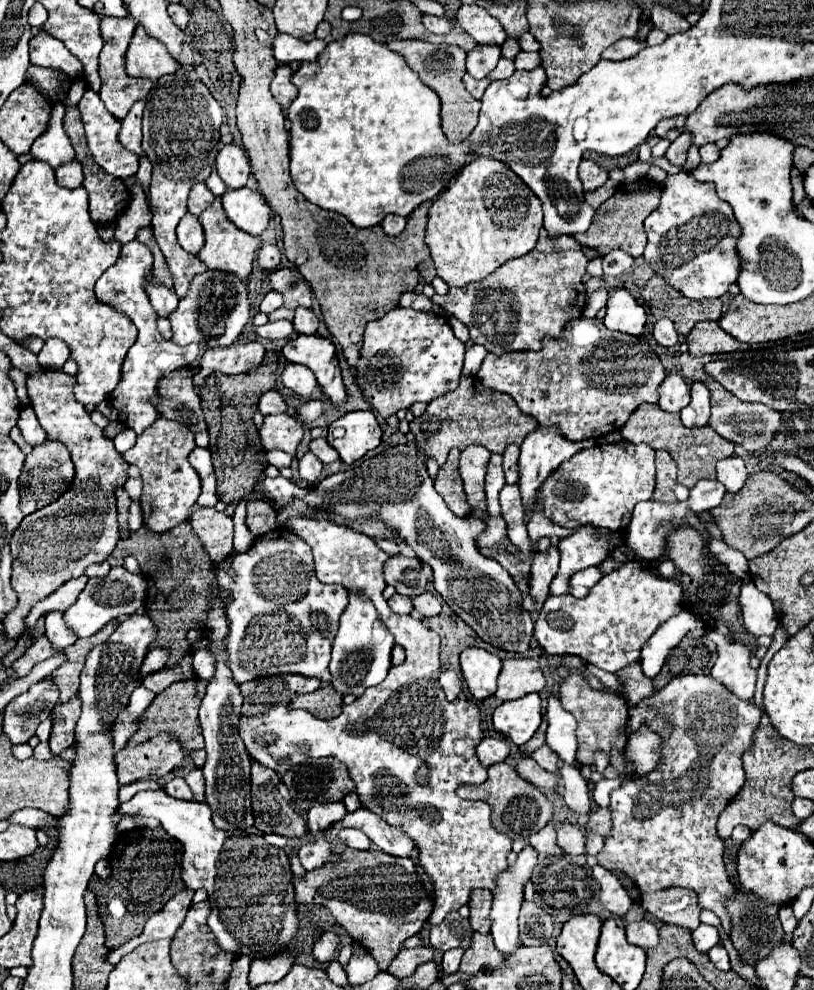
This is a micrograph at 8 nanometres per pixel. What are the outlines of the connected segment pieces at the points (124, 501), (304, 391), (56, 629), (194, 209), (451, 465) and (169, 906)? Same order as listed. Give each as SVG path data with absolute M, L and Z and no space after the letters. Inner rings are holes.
M124 489L116 491L116 505L118 505L118 519L124 523L128 521L128 507L130 507L132 499L128 497L128 493Z
M292 363L286 365L286 369L284 369L284 373L282 373L282 383L284 383L292 393L296 393L296 395L302 397L302 399L310 399L312 391L314 391L316 385L318 385L314 373L312 373L308 367L304 367L304 365L292 365Z
M51 612L45 616L45 636L58 651L76 641L76 635L62 623L62 612Z
M196 183L196 185L190 189L188 211L190 211L192 215L200 215L212 201L214 201L214 193L212 193L204 183Z
M452 449L448 455L448 461L438 469L434 485L436 485L438 495L450 507L450 511L458 517L466 517L466 515L470 515L472 509L468 507L466 495L462 489L462 479L458 473L458 457L460 457L460 451Z
M190 889L176 893L158 913L150 915L150 919L146 921L140 935L132 937L130 941L120 945L118 949L110 949L106 953L106 961L116 965L122 959L122 955L126 955L130 949L136 949L138 945L142 945L146 941L152 941L152 939L172 937L178 931L178 927L182 925L184 917L186 917L186 911L188 911L188 907L192 903L192 895L194 895L194 891L190 891Z

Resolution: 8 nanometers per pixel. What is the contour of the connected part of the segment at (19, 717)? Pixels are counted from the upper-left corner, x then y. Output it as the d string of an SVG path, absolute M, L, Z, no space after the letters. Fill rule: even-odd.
M46 677L8 703L4 709L4 733L12 745L26 743L34 735L36 727L48 719L58 697L58 687L54 687L54 683Z

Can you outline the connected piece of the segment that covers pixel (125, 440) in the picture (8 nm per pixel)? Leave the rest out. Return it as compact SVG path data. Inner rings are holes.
M128 427L114 437L114 445L116 445L116 449L120 453L126 453L130 447L134 447L134 443L136 443L136 433L132 429L128 429Z

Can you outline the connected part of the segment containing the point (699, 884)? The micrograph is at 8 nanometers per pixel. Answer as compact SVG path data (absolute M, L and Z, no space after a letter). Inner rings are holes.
M682 675L674 677L666 687L654 691L652 697L642 699L642 703L628 709L628 723L622 727L622 733L628 735L638 731L642 725L656 731L662 739L662 763L646 775L634 775L628 771L630 763L626 759L626 749L610 749L610 765L624 779L622 785L610 795L610 813L612 813L612 831L606 837L604 849L596 855L598 865L610 871L624 871L632 877L640 891L656 891L664 887L686 887L698 893L698 903L702 909L714 911L724 927L724 933L730 937L732 923L726 911L724 901L736 895L736 887L726 875L722 853L724 843L716 833L716 821L722 809L740 793L746 783L746 773L742 767L742 753L752 747L752 735L758 729L762 711L750 703L740 701L736 695L726 691L710 675Z

